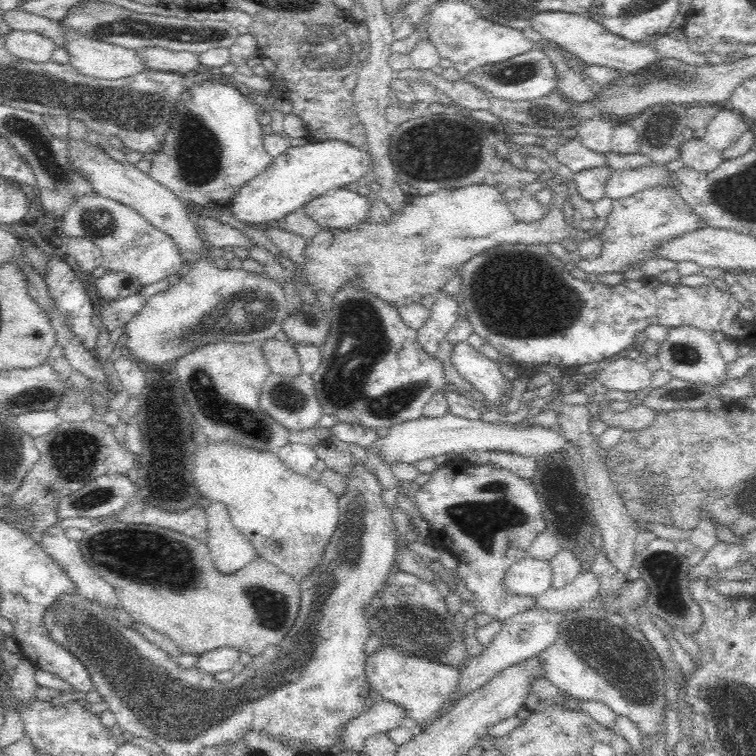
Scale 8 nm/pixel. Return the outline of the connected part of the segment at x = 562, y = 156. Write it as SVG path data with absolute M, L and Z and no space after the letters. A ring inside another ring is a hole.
M578 138L562 143L554 150L554 154L558 162L568 166L574 173L606 165L604 154L586 148Z

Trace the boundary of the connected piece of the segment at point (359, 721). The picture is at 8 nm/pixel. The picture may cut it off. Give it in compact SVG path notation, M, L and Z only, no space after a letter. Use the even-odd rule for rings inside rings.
M376 700L372 707L349 722L343 736L343 746L359 752L368 735L388 732L404 725L409 725L409 714L399 704Z

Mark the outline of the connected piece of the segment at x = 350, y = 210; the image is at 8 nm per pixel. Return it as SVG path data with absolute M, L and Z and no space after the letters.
M342 187L313 198L302 209L323 229L344 230L367 218L372 197Z

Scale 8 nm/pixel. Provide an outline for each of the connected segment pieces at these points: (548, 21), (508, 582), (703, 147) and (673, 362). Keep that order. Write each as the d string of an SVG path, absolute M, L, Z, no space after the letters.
M543 11L530 18L530 27L536 30L546 42L556 44L558 50L565 50L572 56L576 56L576 60L586 63L586 67L606 66L621 71L623 74L631 74L648 69L657 62L655 45L625 41L610 34L602 25L586 14L571 14L568 11Z
M528 555L510 567L505 576L505 585L514 594L538 598L553 587L551 562Z
M696 137L681 144L679 158L686 167L704 174L714 172L723 163L721 151L714 150L704 139Z
M670 326L663 342L660 343L657 359L661 368L668 370L672 377L688 382L701 382L710 386L718 386L725 379L726 365L718 342L712 339L712 334L695 326Z

